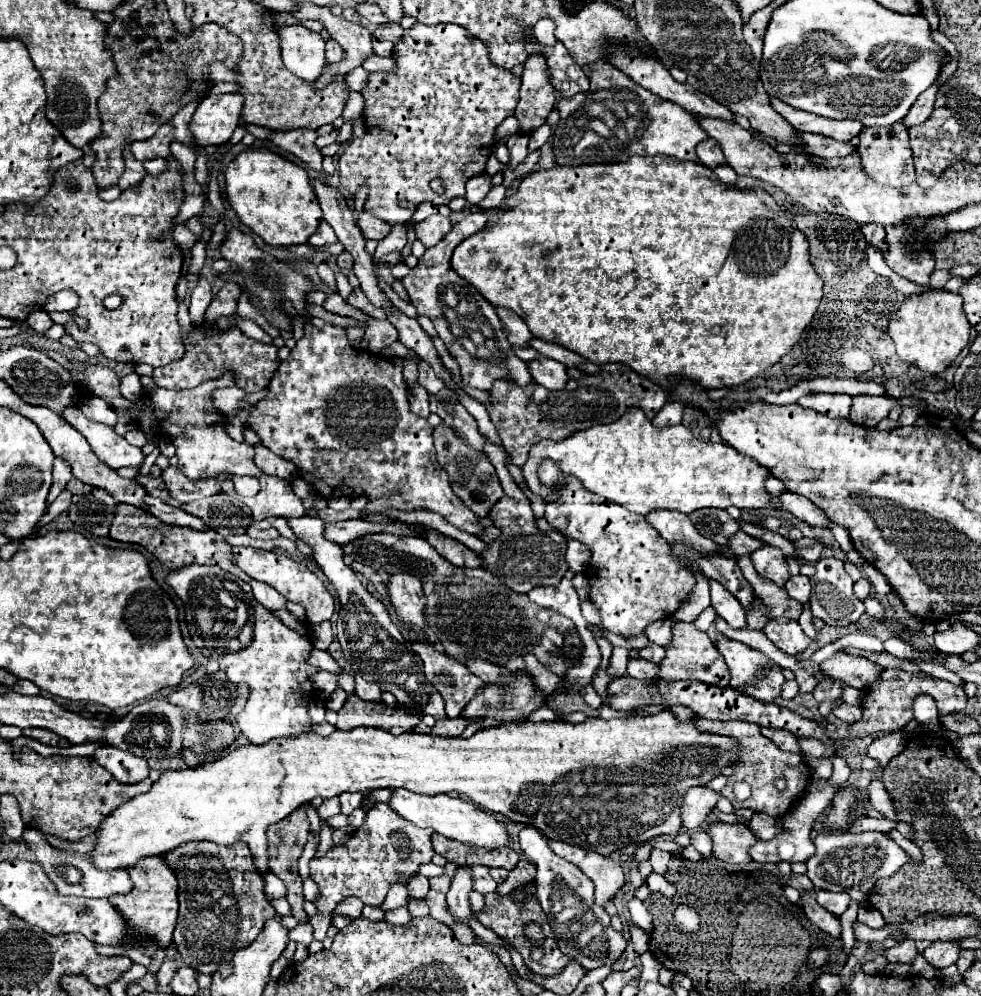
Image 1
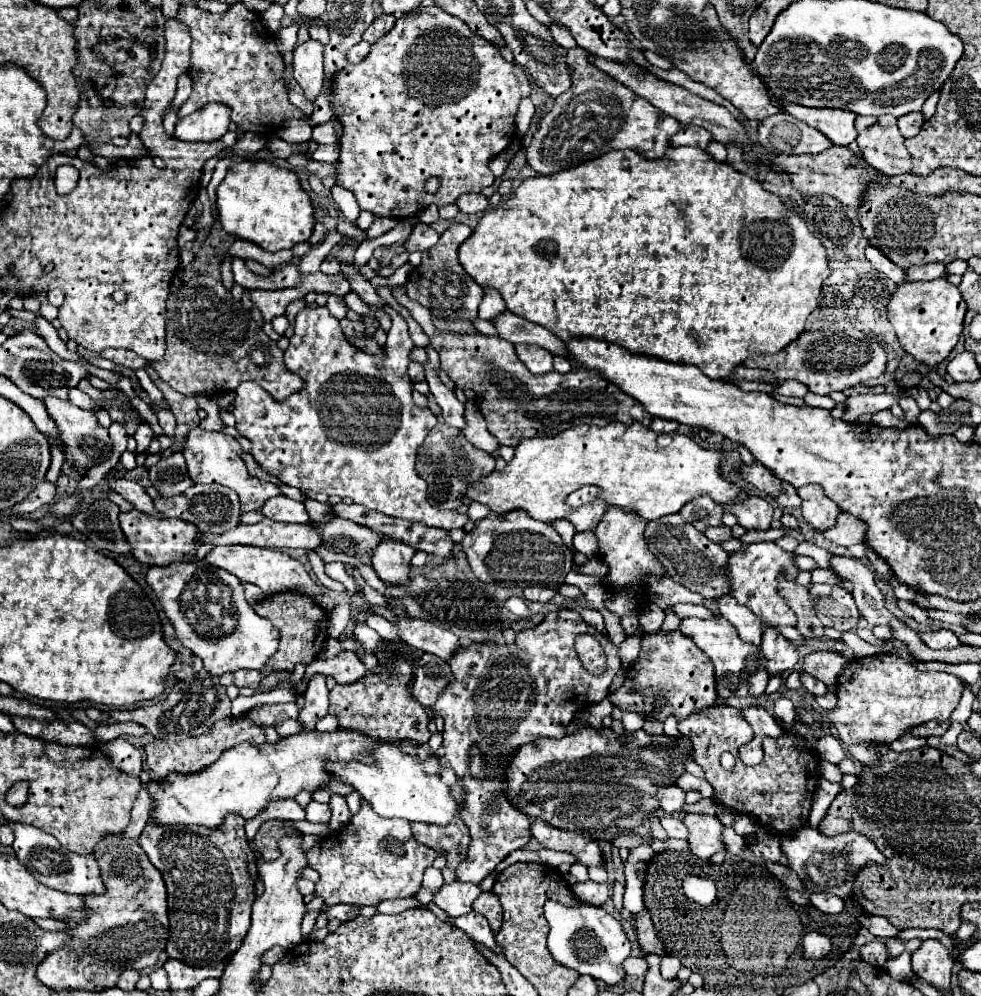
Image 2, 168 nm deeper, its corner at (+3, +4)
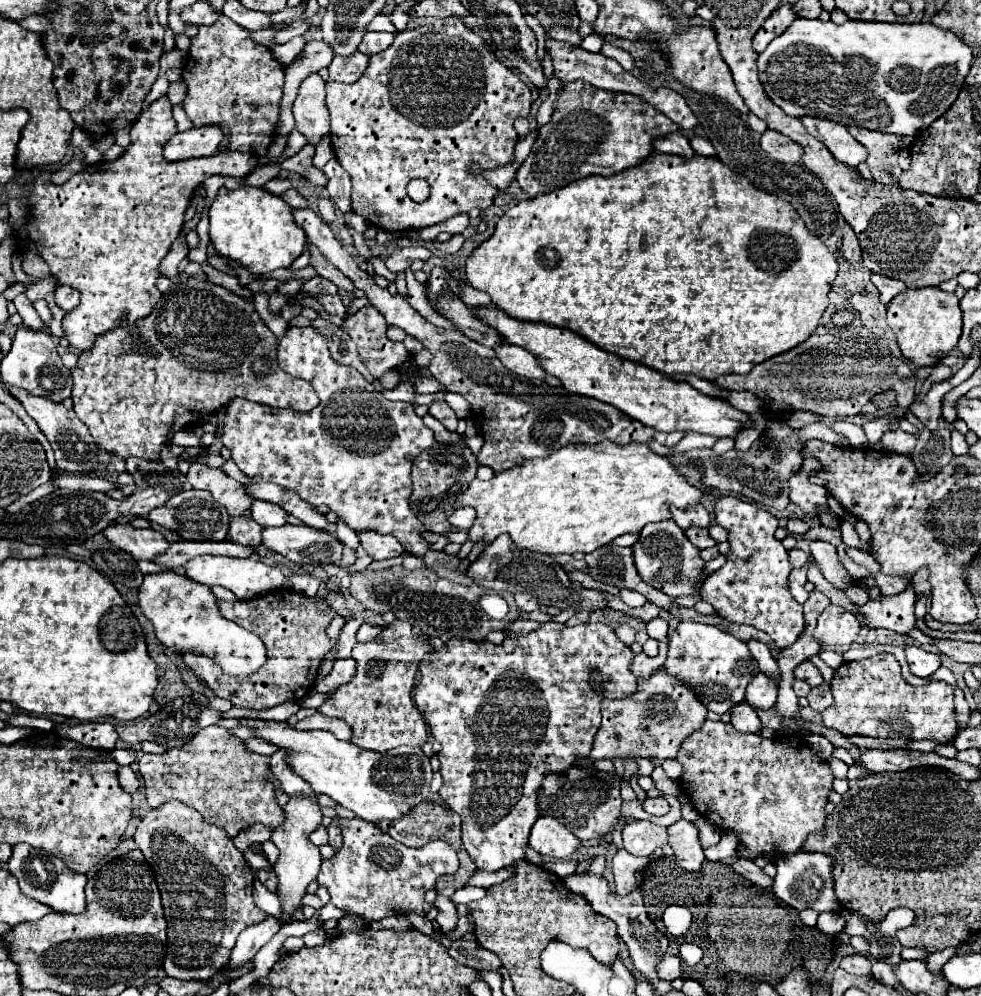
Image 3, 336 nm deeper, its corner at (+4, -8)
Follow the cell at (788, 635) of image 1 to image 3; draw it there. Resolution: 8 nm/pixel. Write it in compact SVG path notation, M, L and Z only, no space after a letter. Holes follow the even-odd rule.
M760 674L756 676L750 684L748 684L748 698L746 702L754 708L772 708L776 704L776 696L778 696L778 686L776 686L776 678L774 676L766 676Z

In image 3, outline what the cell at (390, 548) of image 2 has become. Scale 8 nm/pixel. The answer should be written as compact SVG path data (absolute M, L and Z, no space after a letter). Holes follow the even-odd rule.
M368 530L364 534L358 534L358 538L360 538L360 546L376 562L396 558L396 556L402 556L406 552L404 546L400 542L396 542L396 538L392 538L392 536L382 536L382 534Z

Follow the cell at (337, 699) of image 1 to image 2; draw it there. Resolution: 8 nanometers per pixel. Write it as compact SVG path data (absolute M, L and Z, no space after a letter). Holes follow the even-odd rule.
M315 674L309 680L309 686L303 696L305 696L305 706L301 708L297 720L303 726L303 730L313 730L315 722L327 714L329 706L329 690L325 686L325 676Z

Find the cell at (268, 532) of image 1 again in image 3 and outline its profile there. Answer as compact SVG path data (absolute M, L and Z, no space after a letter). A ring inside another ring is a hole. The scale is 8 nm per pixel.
M234 518L228 530L228 538L246 544L246 546L258 546L262 542L262 528L252 518Z

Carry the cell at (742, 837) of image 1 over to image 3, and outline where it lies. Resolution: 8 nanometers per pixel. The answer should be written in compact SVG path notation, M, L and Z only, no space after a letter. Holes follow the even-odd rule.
M678 820L676 824L668 826L668 844L674 848L674 856L676 856L680 868L684 868L688 872L700 870L706 856L700 846L698 828L694 822Z

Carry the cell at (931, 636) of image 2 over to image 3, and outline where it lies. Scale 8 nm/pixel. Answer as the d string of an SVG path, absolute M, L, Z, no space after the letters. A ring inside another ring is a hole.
M906 646L904 652L906 652L906 660L910 664L910 672L914 676L926 678L926 676L930 676L932 672L936 672L942 666L942 656L940 654L926 652L920 646Z

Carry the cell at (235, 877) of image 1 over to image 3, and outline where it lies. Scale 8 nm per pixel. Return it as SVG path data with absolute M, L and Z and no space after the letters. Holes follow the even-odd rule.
M178 800L152 808L140 820L134 840L152 866L162 894L168 922L166 976L180 980L212 978L228 962L238 934L266 918L252 900L252 868L220 826L204 822L196 810Z

